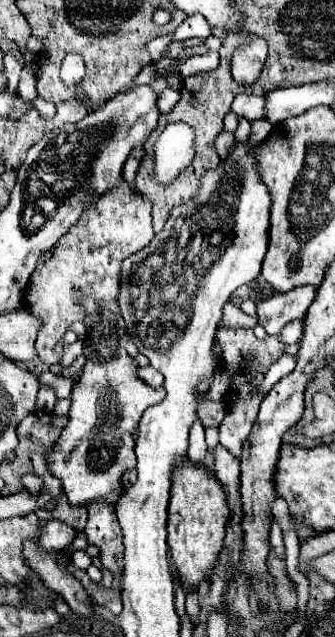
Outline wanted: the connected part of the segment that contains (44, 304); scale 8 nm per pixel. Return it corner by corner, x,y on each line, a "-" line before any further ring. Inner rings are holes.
125,180
83,210
69,232
57,240
51,258
37,264
23,296
25,308
43,322
35,340
35,350
43,364
59,364
61,356
55,354
53,346
73,322
83,322
93,312
99,312
117,300
121,262
145,248
151,240
151,202
137,190
131,190

